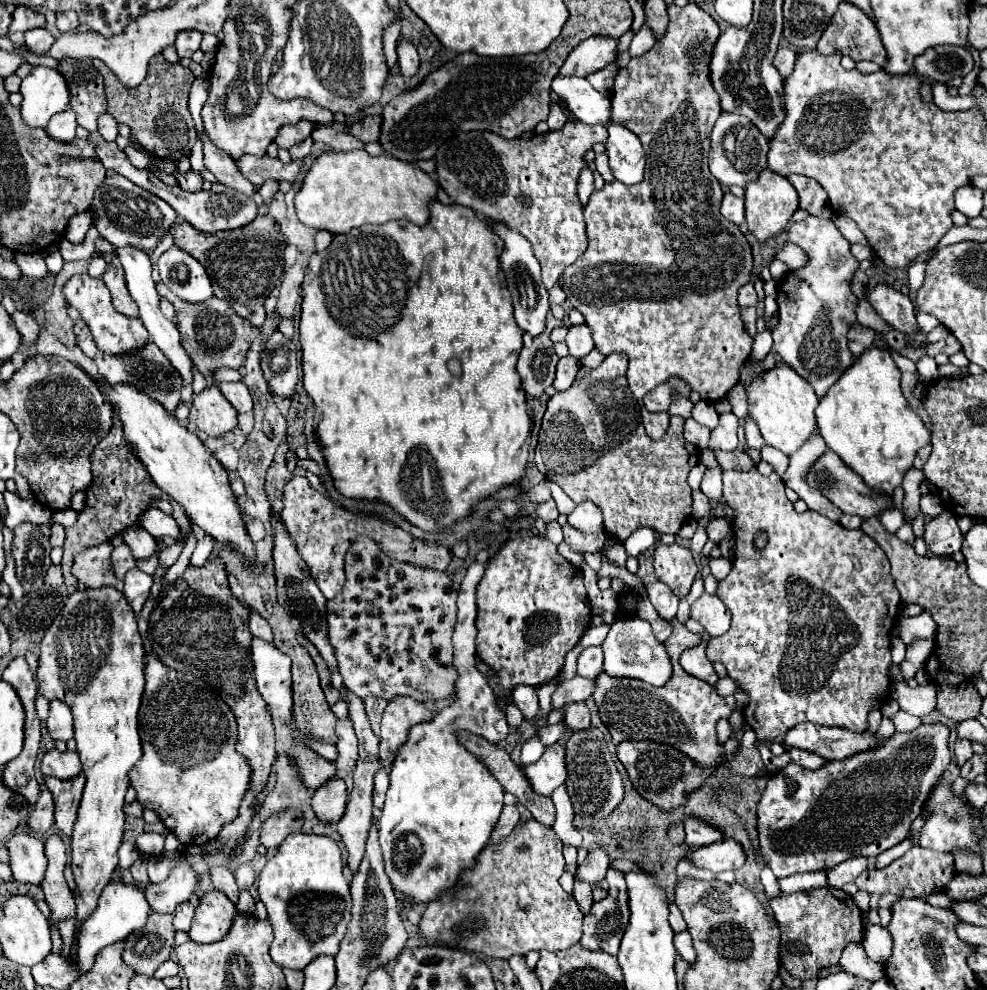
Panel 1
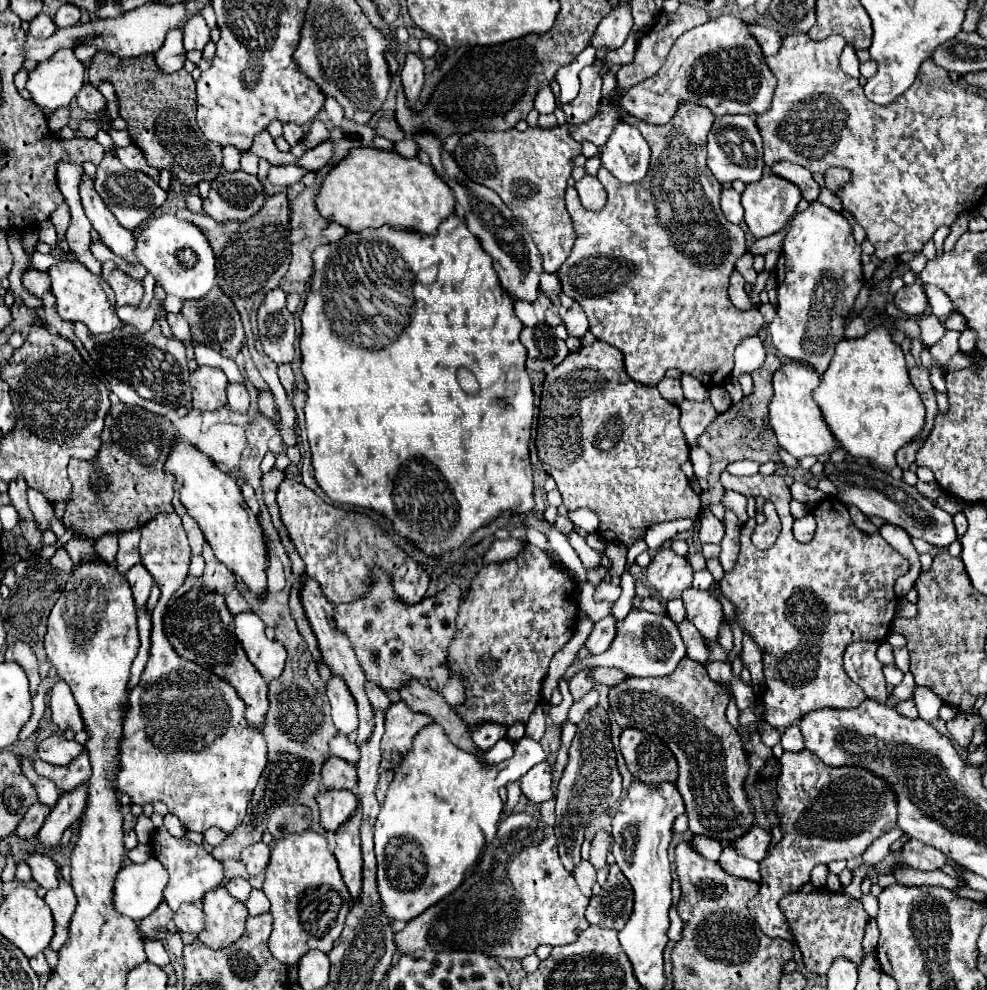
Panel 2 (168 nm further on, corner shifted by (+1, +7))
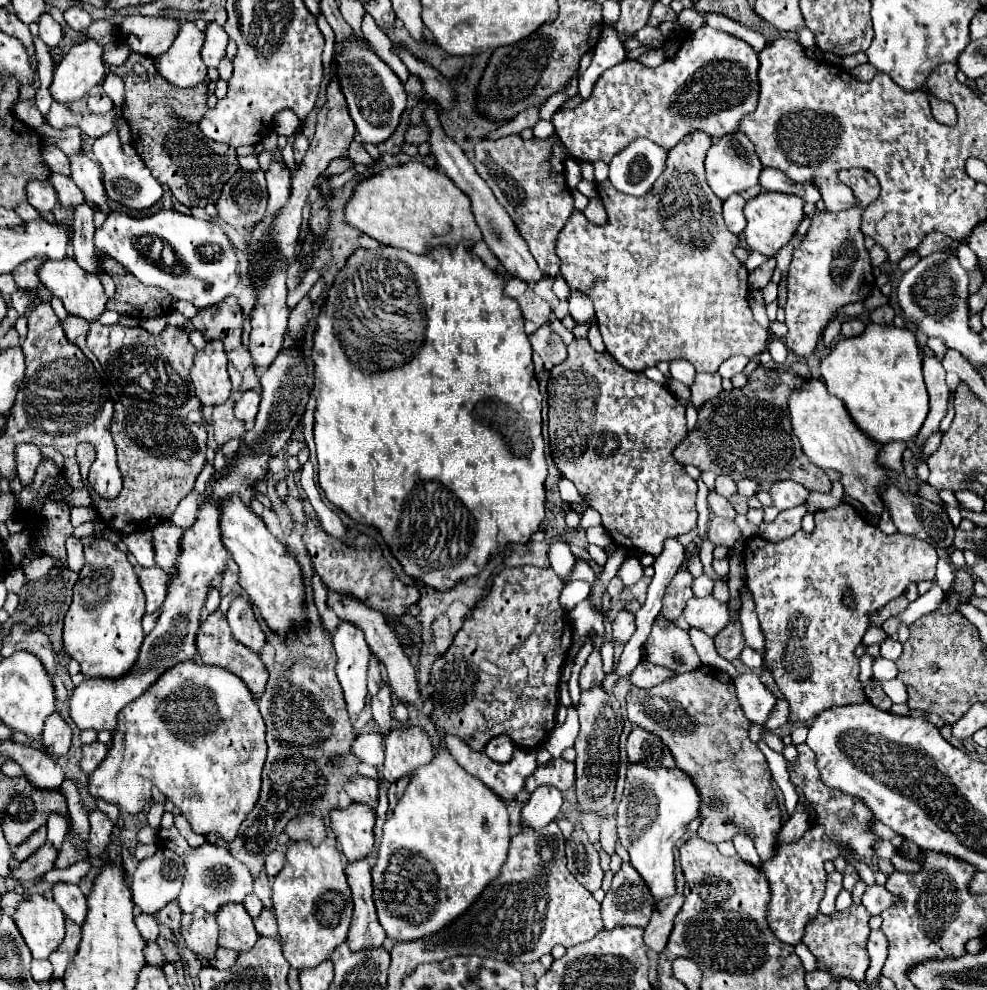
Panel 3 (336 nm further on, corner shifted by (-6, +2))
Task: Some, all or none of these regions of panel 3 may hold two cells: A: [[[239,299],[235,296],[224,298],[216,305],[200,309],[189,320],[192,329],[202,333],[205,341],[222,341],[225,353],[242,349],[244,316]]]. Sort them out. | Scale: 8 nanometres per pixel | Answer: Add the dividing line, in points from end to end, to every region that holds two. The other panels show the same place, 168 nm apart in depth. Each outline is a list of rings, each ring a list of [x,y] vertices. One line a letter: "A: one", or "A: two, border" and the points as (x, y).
A: one

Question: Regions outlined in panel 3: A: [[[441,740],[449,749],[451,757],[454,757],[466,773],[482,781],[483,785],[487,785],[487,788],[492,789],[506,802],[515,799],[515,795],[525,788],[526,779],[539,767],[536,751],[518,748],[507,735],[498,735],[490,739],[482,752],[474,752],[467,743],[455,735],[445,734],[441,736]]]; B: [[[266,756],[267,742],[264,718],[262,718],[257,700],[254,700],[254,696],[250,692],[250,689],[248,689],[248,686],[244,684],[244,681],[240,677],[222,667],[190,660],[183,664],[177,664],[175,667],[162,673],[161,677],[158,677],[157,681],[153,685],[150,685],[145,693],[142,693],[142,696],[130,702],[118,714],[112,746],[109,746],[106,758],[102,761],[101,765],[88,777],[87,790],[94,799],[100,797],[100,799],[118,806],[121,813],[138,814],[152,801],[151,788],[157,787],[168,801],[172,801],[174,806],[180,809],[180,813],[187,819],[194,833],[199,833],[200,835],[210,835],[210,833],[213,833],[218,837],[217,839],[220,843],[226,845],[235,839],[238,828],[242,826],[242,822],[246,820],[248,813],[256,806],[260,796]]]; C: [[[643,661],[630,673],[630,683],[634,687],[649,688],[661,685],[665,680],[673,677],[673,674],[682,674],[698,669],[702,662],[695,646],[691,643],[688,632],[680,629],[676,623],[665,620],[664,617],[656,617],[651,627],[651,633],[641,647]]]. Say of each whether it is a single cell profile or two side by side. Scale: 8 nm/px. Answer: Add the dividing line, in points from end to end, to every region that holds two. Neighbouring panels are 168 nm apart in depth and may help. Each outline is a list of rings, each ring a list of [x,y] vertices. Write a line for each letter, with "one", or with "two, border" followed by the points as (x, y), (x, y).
A: two, border (515, 746), (506, 761), (493, 760), (484, 750)
B: one
C: two, border (643, 660), (664, 666), (673, 673)

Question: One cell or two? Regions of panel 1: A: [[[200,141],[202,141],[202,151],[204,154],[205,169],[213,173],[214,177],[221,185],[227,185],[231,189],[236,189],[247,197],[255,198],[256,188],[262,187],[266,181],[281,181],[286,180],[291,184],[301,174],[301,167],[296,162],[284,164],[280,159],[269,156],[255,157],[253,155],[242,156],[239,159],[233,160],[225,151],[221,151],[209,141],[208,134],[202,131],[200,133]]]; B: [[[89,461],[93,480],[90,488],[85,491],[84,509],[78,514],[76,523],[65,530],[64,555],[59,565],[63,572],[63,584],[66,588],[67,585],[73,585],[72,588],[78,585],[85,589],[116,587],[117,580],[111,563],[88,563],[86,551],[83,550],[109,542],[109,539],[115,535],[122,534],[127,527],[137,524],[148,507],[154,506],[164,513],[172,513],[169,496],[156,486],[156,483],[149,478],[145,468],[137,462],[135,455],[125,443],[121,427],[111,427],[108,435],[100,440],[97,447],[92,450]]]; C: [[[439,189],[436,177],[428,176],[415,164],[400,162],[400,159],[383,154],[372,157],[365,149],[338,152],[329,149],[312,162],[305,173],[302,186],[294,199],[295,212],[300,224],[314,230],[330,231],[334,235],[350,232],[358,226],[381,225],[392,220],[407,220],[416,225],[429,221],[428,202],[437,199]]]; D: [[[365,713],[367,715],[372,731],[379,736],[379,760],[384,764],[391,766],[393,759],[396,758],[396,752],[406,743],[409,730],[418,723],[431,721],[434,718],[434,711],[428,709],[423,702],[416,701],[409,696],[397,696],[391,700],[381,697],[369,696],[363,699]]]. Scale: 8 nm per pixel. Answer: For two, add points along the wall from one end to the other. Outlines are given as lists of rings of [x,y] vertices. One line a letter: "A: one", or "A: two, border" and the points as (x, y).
A: two, border (235, 160), (236, 169), (255, 186)
B: two, border (83, 551), (80, 551), (75, 556), (70, 568), (71, 575), (77, 584)
C: one
D: two, border (388, 700), (381, 716), (379, 736)

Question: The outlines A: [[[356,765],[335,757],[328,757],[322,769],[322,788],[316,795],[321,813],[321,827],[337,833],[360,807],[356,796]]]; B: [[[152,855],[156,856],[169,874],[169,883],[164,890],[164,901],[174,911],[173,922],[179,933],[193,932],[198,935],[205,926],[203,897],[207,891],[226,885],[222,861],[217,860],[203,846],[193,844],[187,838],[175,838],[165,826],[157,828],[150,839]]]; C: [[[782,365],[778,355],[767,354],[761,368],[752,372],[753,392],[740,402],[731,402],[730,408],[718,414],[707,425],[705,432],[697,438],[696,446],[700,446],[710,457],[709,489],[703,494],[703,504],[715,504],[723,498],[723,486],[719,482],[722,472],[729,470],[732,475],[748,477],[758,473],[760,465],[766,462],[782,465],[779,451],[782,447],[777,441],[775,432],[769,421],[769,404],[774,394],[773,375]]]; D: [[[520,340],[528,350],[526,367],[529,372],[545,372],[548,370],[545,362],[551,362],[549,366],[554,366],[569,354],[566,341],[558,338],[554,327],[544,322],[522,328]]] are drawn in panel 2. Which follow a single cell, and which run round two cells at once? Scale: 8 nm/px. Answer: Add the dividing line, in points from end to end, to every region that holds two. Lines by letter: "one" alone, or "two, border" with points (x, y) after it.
A: two, border (322, 789), (339, 789), (355, 791)
B: two, border (201, 903), (185, 902), (174, 912)
C: two, border (759, 465), (752, 460), (738, 460), (729, 469)
D: one

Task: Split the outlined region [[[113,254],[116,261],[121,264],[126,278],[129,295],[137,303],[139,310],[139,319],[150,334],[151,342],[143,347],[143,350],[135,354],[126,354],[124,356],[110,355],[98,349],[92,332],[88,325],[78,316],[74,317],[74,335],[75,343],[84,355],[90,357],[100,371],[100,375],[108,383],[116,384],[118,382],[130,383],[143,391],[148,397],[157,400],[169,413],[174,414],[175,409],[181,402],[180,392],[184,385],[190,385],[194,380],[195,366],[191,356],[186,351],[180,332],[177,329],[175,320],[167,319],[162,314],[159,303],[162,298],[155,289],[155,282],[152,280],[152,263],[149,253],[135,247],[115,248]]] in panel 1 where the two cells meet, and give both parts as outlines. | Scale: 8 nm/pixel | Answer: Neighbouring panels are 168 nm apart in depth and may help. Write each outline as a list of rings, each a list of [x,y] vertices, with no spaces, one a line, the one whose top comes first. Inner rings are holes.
[[[126,246],[115,248],[113,254],[116,261],[121,264],[124,270],[129,295],[131,295],[134,302],[137,303],[139,319],[141,319],[141,323],[143,323],[150,334],[151,342],[154,342],[155,345],[160,348],[160,351],[164,353],[168,362],[172,364],[173,370],[176,370],[176,374],[180,376],[182,385],[190,385],[194,380],[194,362],[192,362],[191,356],[181,341],[181,335],[177,329],[177,322],[167,319],[160,310],[159,303],[162,296],[158,294],[157,289],[155,289],[155,282],[152,280],[151,274],[153,266],[150,262],[149,253],[135,249],[135,247]]]
[[[76,316],[74,320],[75,325],[73,332],[76,336],[75,343],[77,343],[77,346],[82,350],[84,355],[90,357],[90,359],[98,365],[98,371],[100,371],[100,375],[104,377],[104,380],[111,384],[125,382],[135,385],[136,388],[143,391],[148,397],[157,400],[169,413],[174,414],[175,409],[181,402],[180,392],[183,385],[180,376],[176,374],[176,370],[173,370],[172,364],[168,362],[164,353],[160,351],[160,348],[158,348],[154,342],[148,343],[139,353],[126,354],[124,356],[110,355],[98,349],[92,332],[89,331],[89,327],[83,319]]]

